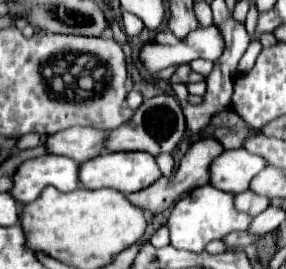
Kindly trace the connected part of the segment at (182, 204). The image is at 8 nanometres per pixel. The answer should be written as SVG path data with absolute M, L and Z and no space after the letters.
M202 185L202 187L196 187L194 191L186 193L174 205L174 209L166 221L166 227L170 231L170 245L176 249L200 253L214 239L220 239L232 231L246 231L250 225L250 217L244 213L236 213L232 201L234 201L232 193L220 191L212 185Z

